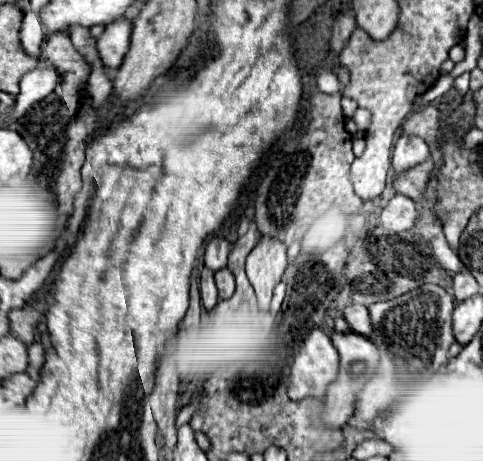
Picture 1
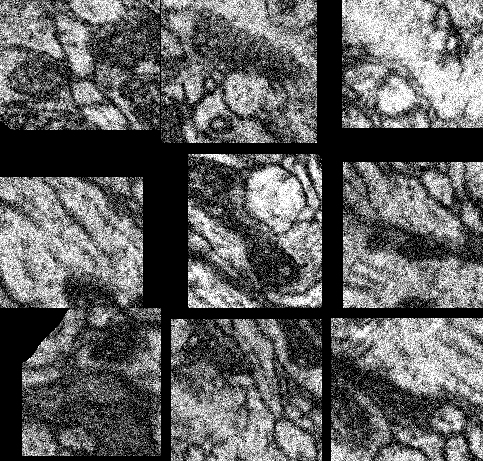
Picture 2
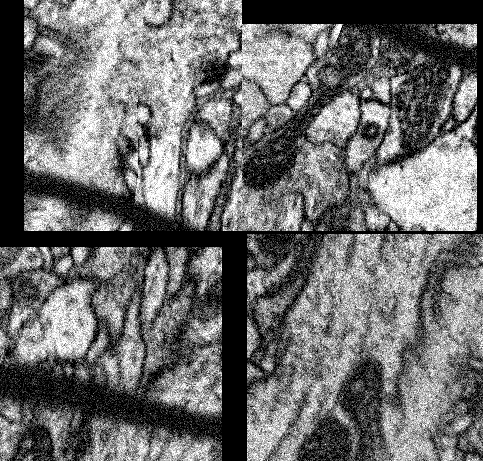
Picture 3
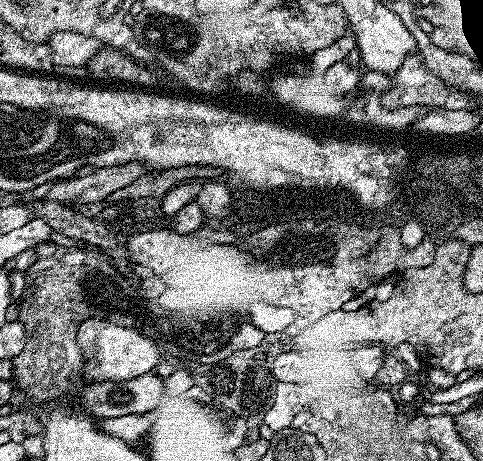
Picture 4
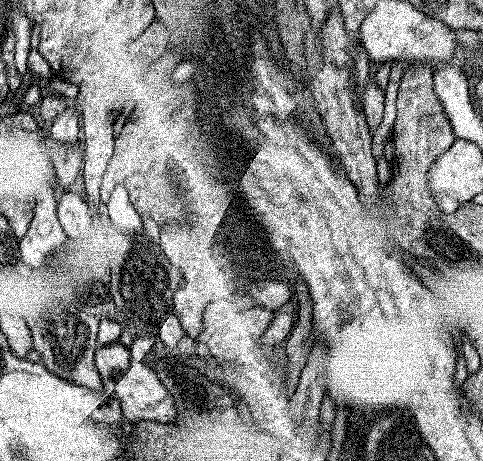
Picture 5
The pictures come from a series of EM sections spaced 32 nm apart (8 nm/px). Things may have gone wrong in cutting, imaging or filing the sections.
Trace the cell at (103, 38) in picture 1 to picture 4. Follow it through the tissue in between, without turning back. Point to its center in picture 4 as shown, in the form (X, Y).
(341, 79)

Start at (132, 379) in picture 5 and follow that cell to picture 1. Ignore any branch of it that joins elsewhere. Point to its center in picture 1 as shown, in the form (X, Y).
(316, 366)

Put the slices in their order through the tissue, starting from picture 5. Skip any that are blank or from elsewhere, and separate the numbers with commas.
5, 4, 3, 2, 1

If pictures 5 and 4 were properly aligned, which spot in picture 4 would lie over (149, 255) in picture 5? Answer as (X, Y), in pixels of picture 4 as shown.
(231, 310)

